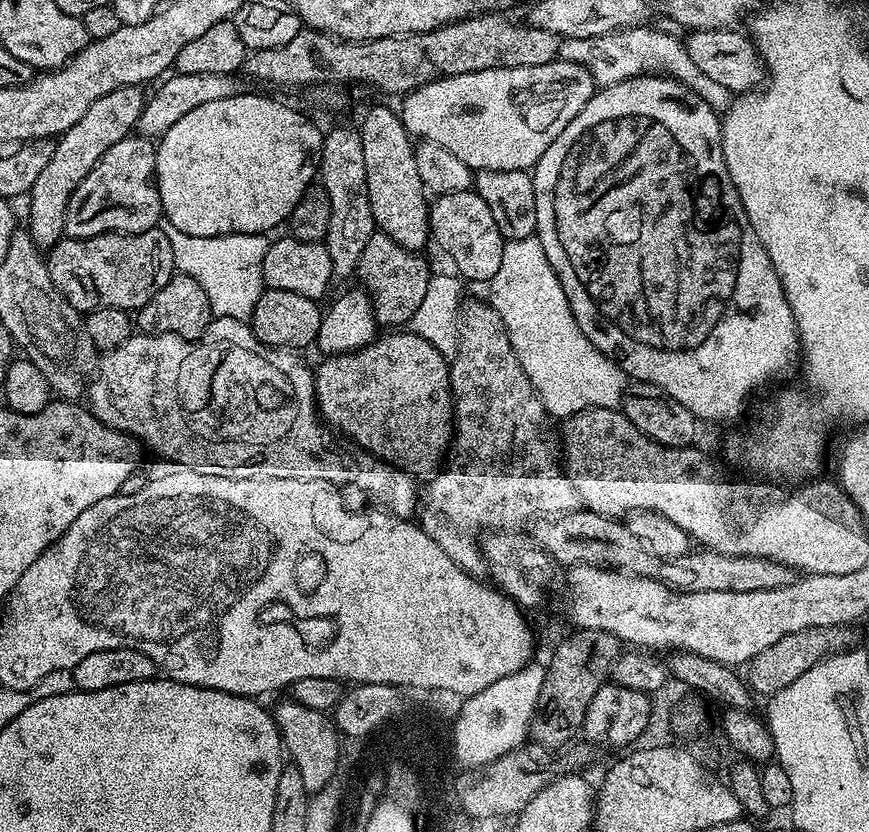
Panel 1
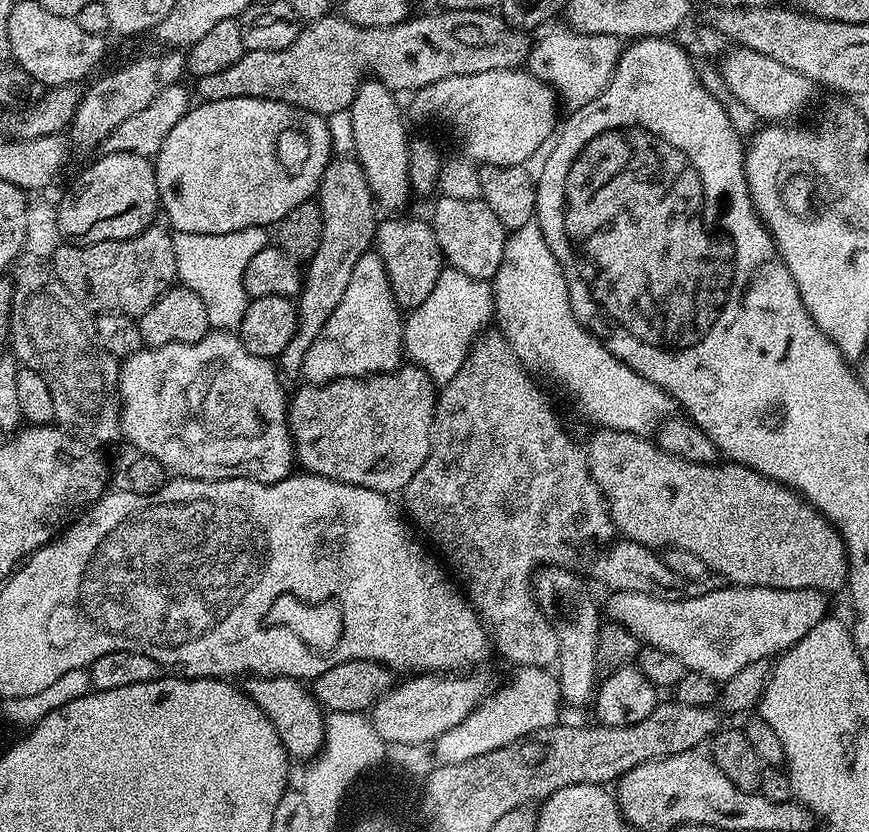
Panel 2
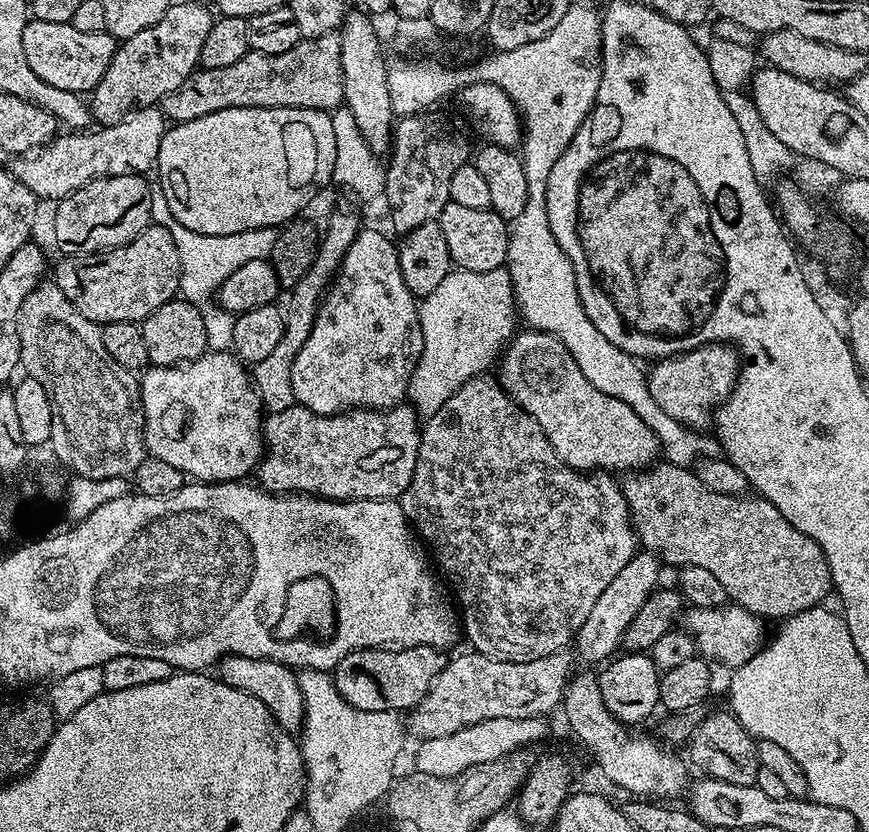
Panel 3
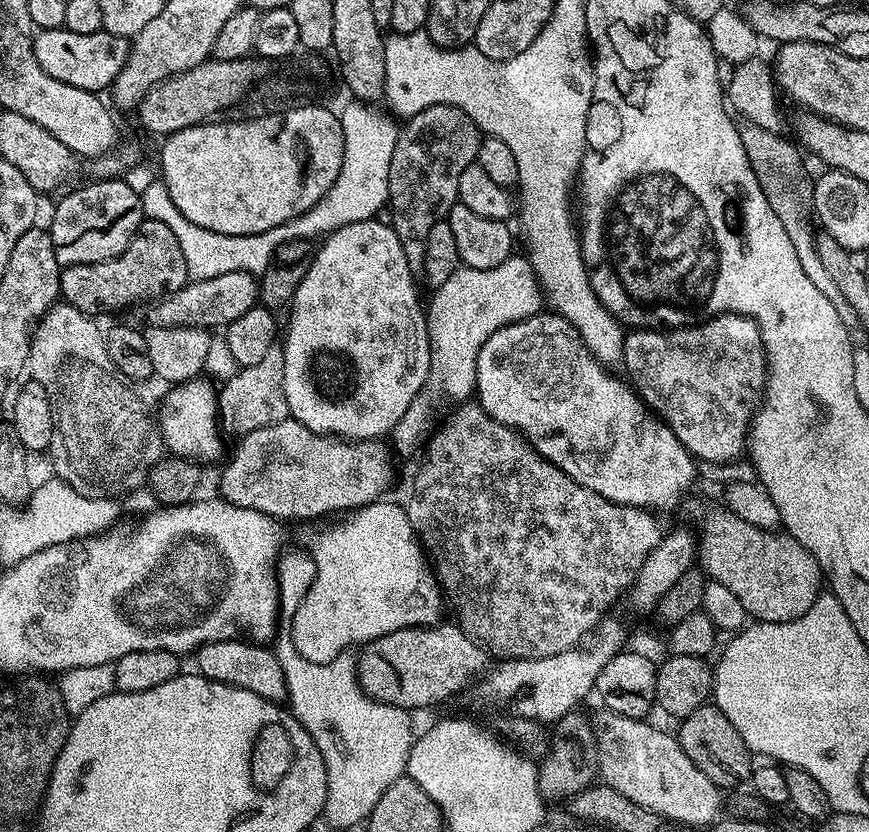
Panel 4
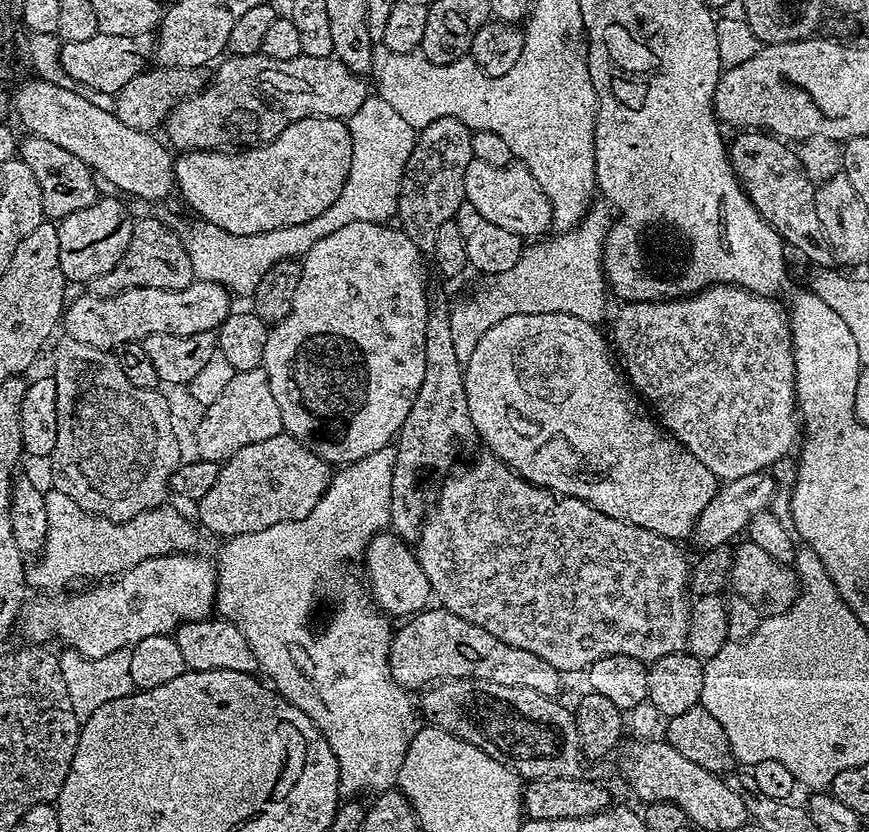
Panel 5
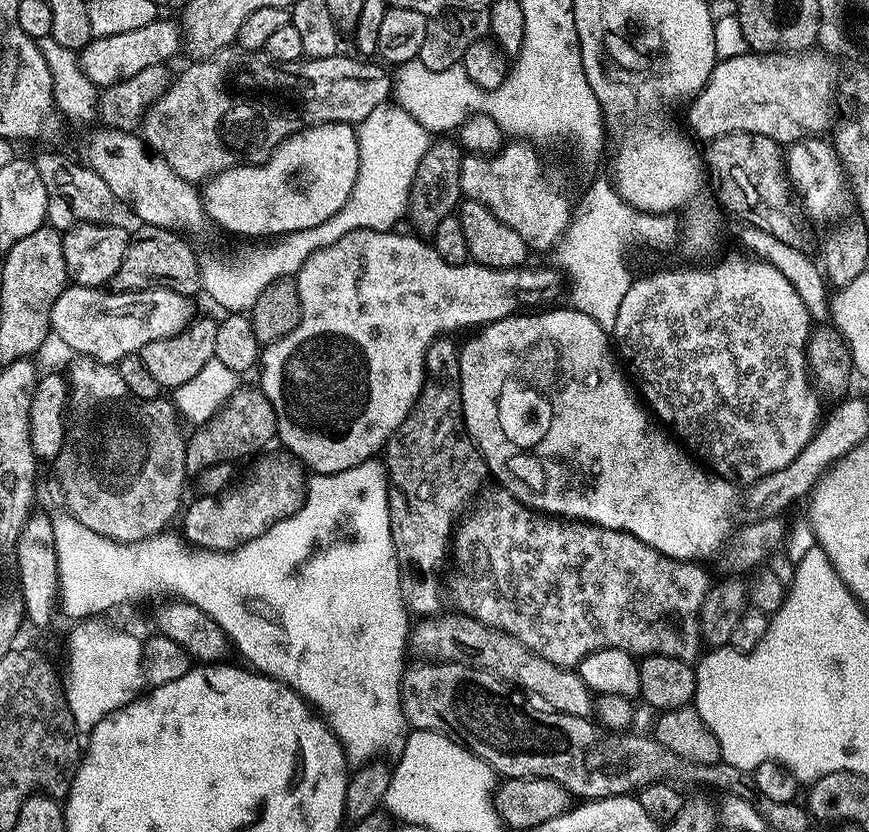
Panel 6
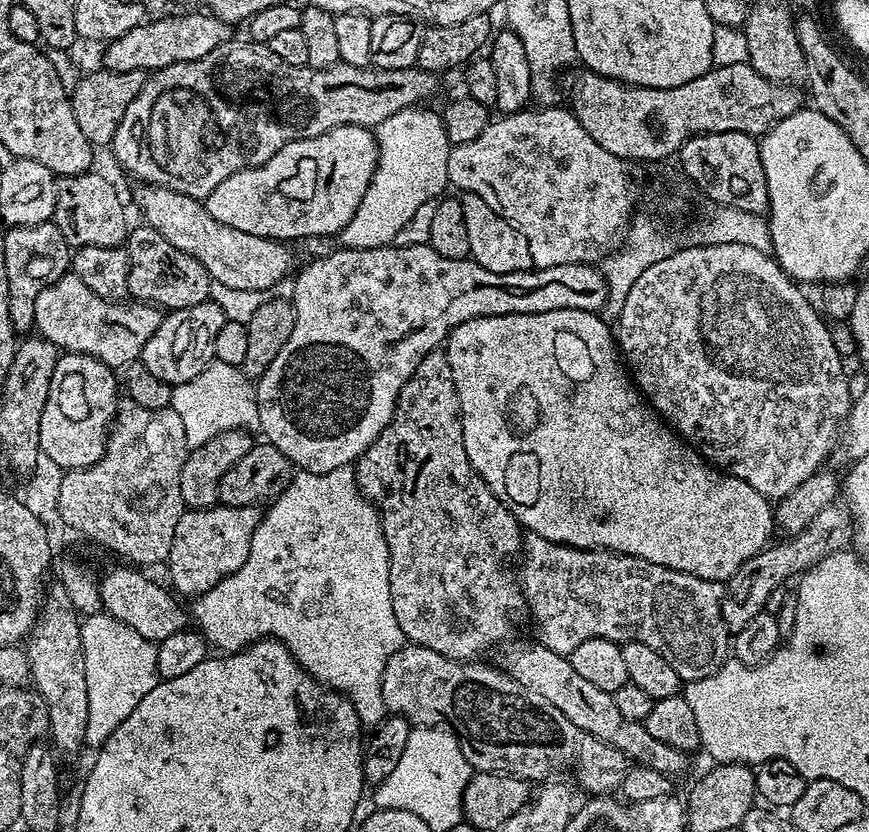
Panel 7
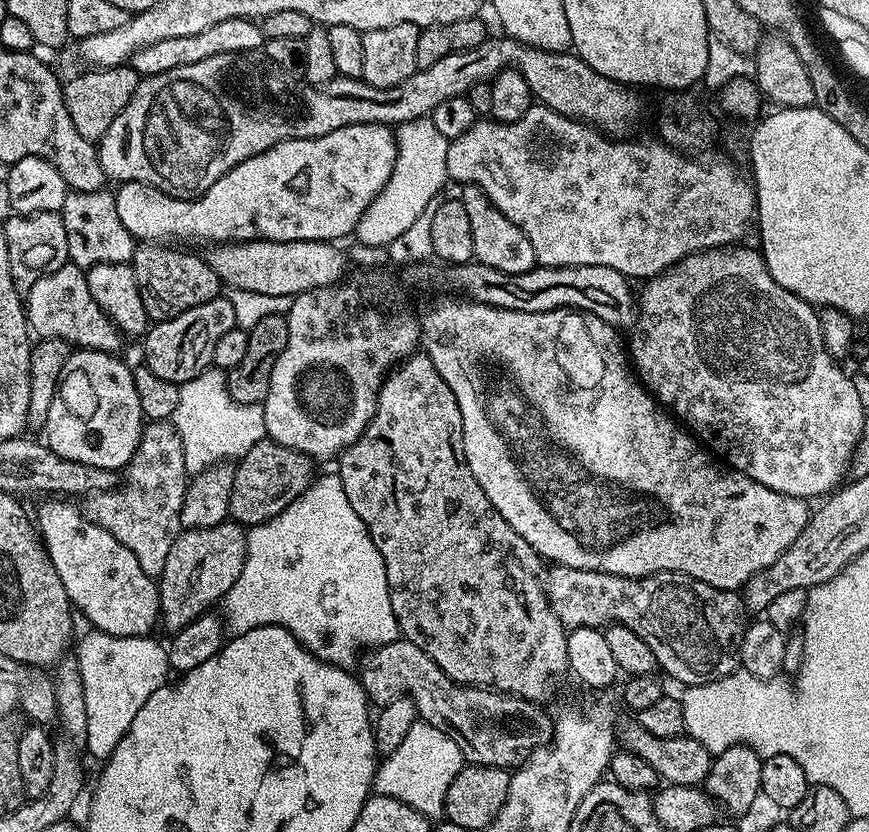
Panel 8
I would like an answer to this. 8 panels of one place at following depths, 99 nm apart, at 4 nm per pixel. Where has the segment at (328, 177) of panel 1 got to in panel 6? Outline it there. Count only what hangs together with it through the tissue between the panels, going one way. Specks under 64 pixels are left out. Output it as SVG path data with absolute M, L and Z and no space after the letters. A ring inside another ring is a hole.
M237 391L224 407L211 416L206 423L195 429L193 436L187 437L186 470L189 474L199 474L215 464L237 462L243 456L252 456L259 448L267 446L276 436L276 419L263 391Z

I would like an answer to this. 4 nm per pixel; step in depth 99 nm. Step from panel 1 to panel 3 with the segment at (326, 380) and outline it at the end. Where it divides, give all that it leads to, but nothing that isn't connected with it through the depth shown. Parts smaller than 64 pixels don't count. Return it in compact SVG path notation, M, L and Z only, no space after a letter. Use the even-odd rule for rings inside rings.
M401 402L394 408L377 410L374 408L353 408L346 412L338 412L335 416L319 416L314 410L304 408L300 404L291 404L286 410L265 415L262 420L264 437L264 455L258 465L260 472L259 487L265 492L281 494L303 494L321 496L324 500L391 500L399 498L410 486L410 478L414 478L414 466L418 462L418 446L420 445L421 417L415 408Z

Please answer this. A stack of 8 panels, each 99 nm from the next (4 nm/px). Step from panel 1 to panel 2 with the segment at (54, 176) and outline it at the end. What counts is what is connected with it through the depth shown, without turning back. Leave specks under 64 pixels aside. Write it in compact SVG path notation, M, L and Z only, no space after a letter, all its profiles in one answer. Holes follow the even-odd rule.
M180 50L160 51L164 52L148 52L145 56L136 56L105 76L97 75L87 85L89 88L83 89L80 105L76 108L70 125L70 140L73 145L99 149L106 137L118 130L122 122L126 122L126 118L139 114L152 99L162 94L162 90L166 90L166 86L181 83L180 75L185 75L186 72L185 53Z

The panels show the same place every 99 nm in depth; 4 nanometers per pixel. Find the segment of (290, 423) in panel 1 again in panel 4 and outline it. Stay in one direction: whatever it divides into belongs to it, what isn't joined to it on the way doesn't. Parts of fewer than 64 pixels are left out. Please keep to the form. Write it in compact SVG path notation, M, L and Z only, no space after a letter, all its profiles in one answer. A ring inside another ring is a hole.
M197 378L167 389L168 397L158 411L158 419L164 447L169 453L187 456L197 462L219 458L224 444L220 441L222 429L218 423L218 392L211 386L207 379Z

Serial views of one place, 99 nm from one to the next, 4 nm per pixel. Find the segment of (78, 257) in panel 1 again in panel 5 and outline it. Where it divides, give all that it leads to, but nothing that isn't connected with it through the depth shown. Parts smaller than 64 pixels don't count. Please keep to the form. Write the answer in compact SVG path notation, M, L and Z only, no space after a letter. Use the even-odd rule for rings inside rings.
M137 219L132 226L128 249L118 266L114 266L114 270L106 270L106 274L91 281L90 292L93 296L117 296L135 288L186 290L186 286L190 286L193 279L190 254L186 254L186 246L182 246L179 234L172 231L163 219Z

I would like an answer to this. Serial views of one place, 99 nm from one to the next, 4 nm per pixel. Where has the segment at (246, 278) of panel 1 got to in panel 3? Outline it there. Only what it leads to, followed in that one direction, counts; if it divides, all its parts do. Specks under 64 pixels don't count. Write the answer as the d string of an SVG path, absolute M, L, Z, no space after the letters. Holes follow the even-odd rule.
M153 191L150 198L152 220L170 230L170 238L174 238L174 246L178 246L178 262L180 263L179 295L190 301L202 314L202 323L206 326L206 342L214 352L227 352L234 342L234 322L236 316L225 312L216 299L226 278L238 270L238 266L246 266L246 262L268 260L276 245L276 228L255 228L238 234L198 234L194 230L186 230L170 214L168 203L163 192Z

